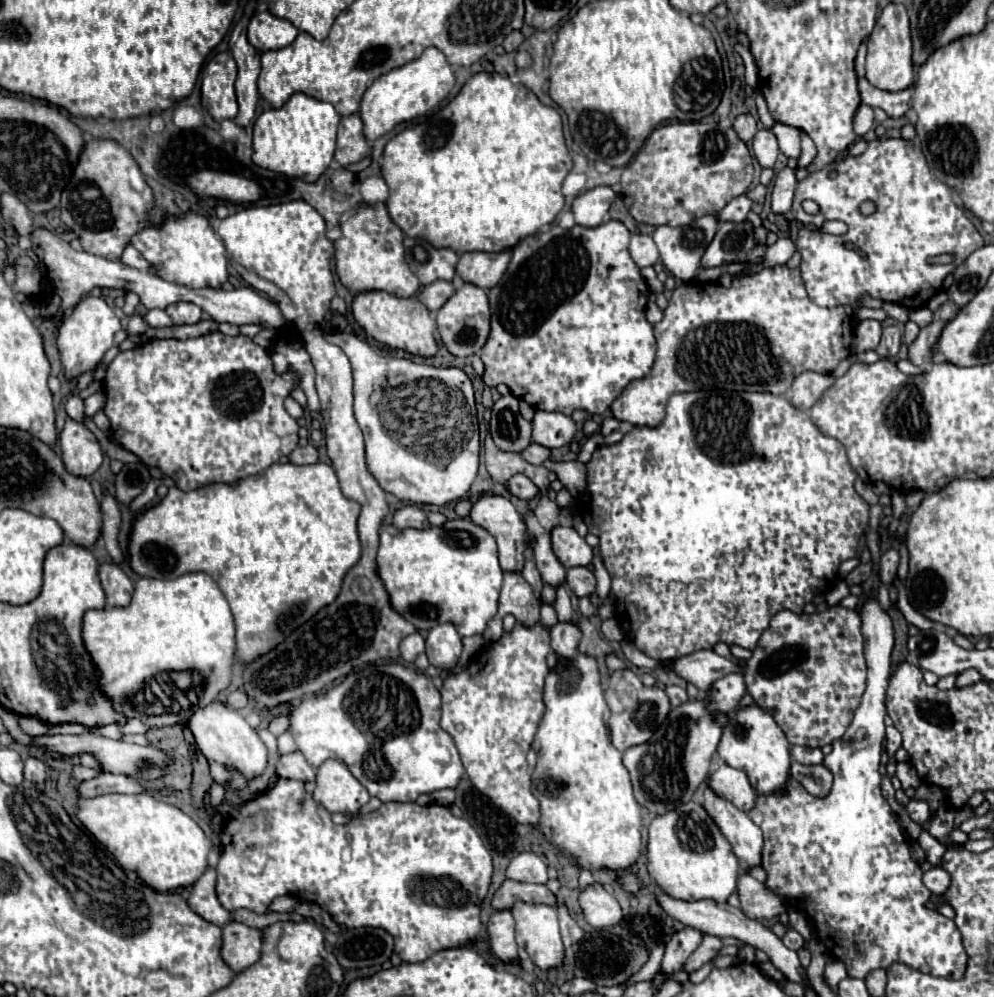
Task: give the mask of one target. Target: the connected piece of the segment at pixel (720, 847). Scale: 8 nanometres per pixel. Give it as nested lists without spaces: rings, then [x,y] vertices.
[[[690,801],[670,813],[654,817],[650,823],[648,873],[656,885],[674,899],[714,899],[718,903],[726,903],[736,889],[734,877],[738,879],[738,861],[730,849],[730,843],[706,809]]]

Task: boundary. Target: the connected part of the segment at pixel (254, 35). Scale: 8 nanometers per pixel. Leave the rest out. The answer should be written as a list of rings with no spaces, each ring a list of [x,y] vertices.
[[[268,11],[254,15],[248,25],[248,41],[262,53],[290,45],[296,35],[298,29],[290,21],[274,17]]]

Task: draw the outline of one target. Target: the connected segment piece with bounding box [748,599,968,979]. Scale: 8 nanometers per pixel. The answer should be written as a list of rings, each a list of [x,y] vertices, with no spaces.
[[[870,599],[862,607],[862,633],[868,663],[868,685],[850,729],[844,733],[844,737],[832,743],[832,751],[824,757],[824,765],[834,775],[832,791],[824,799],[812,797],[798,781],[790,779],[786,795],[760,795],[754,809],[748,811],[748,817],[764,833],[762,867],[768,873],[766,887],[782,895],[808,917],[816,939],[826,947],[828,957],[846,965],[848,977],[864,979],[872,969],[888,969],[892,963],[904,963],[934,977],[962,979],[968,961],[962,935],[952,919],[940,915],[936,909],[926,907],[932,893],[924,887],[922,869],[910,857],[906,833],[880,791],[882,777],[878,773],[878,765],[884,741],[884,701],[890,679],[894,631],[890,615],[880,609],[876,599]]]

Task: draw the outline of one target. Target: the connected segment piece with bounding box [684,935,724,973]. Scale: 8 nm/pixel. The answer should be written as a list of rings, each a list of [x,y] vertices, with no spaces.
[[[704,935],[704,941],[702,941],[702,943],[698,945],[698,949],[688,957],[688,961],[686,961],[686,965],[684,965],[684,971],[692,973],[692,971],[700,969],[704,963],[708,963],[710,959],[714,959],[722,947],[724,947],[724,943],[722,943],[720,937]]]

